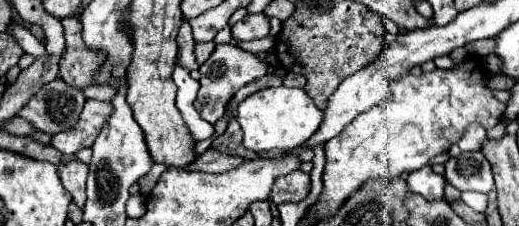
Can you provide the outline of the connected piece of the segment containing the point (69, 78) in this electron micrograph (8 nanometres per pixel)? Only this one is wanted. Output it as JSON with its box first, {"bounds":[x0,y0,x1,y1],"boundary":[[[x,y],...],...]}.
{"bounds":[59,18,105,90],"boundary":[[[75,18],[61,20],[65,28],[65,40],[67,50],[65,56],[59,62],[59,76],[73,88],[85,90],[87,86],[93,86],[95,72],[101,68],[105,56],[89,52],[85,48],[85,42],[81,38],[81,22]]]}

